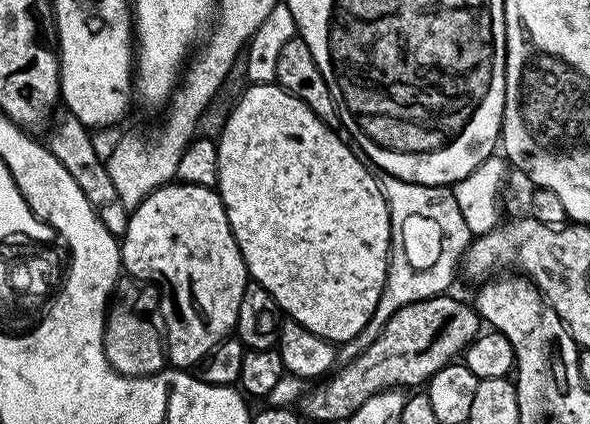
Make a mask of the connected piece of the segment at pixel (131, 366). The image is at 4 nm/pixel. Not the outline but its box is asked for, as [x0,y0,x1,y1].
[103,275,167,376]

